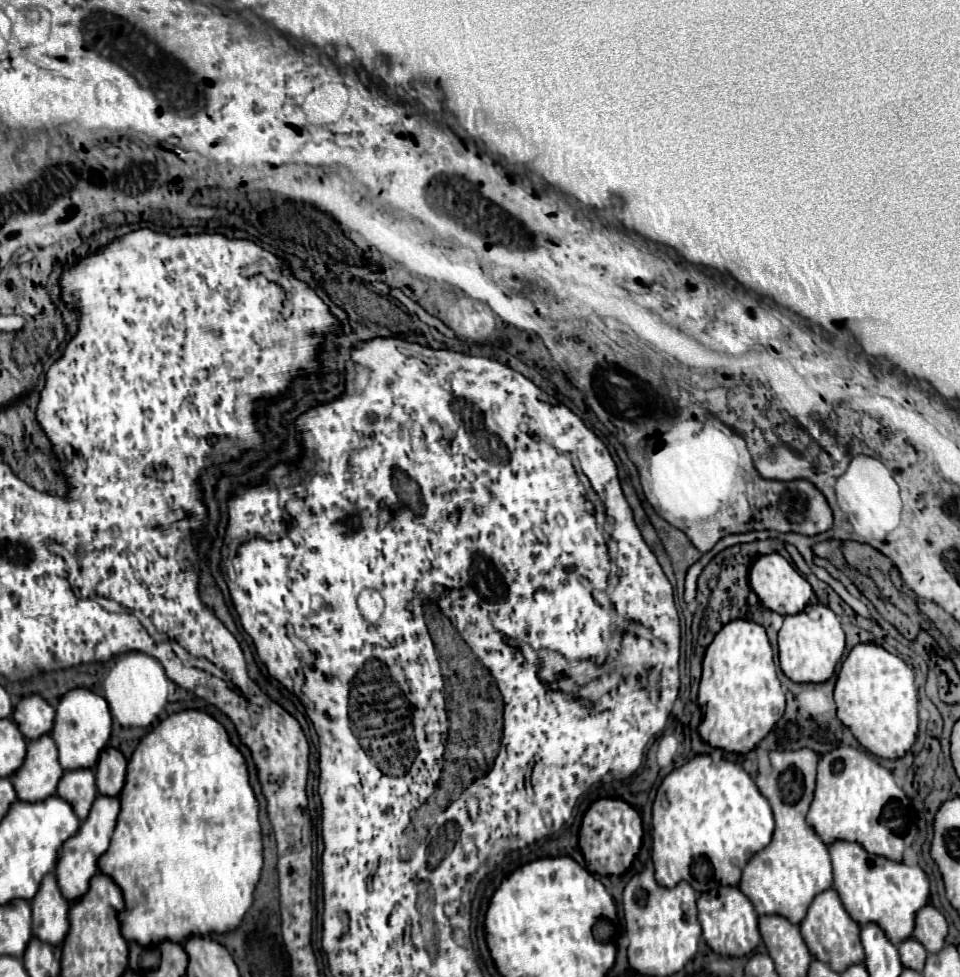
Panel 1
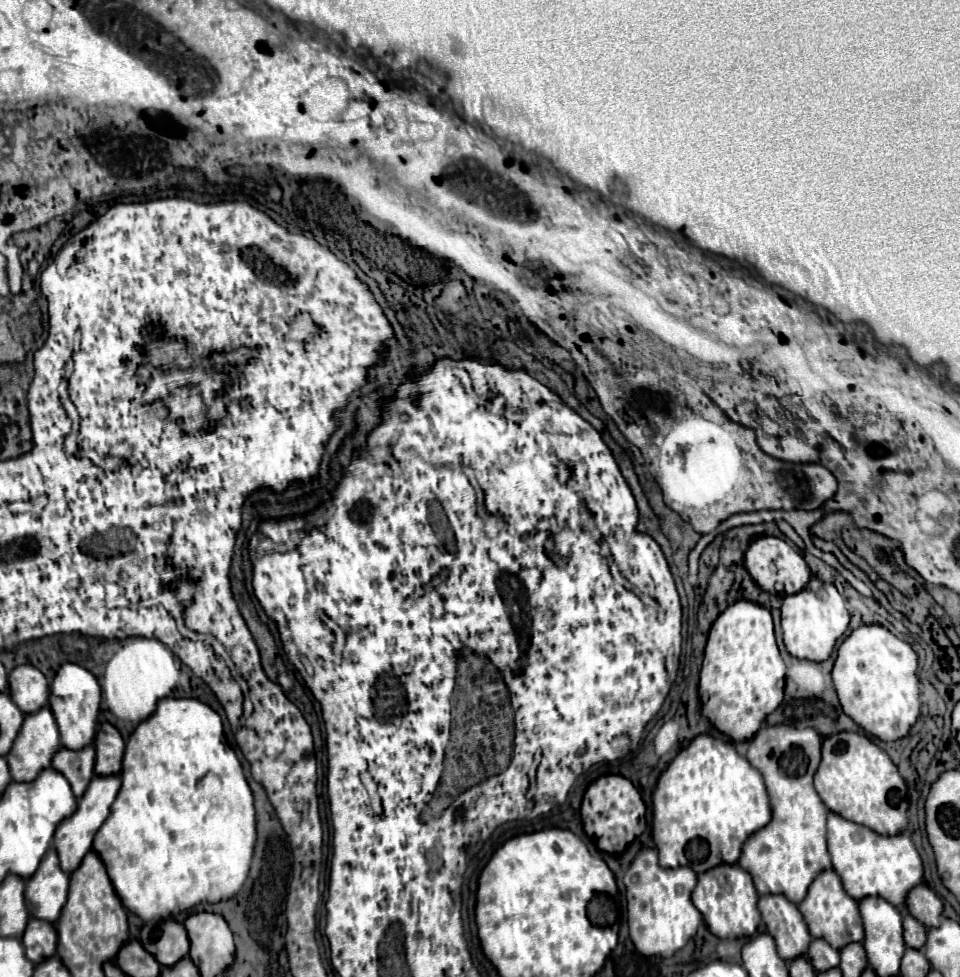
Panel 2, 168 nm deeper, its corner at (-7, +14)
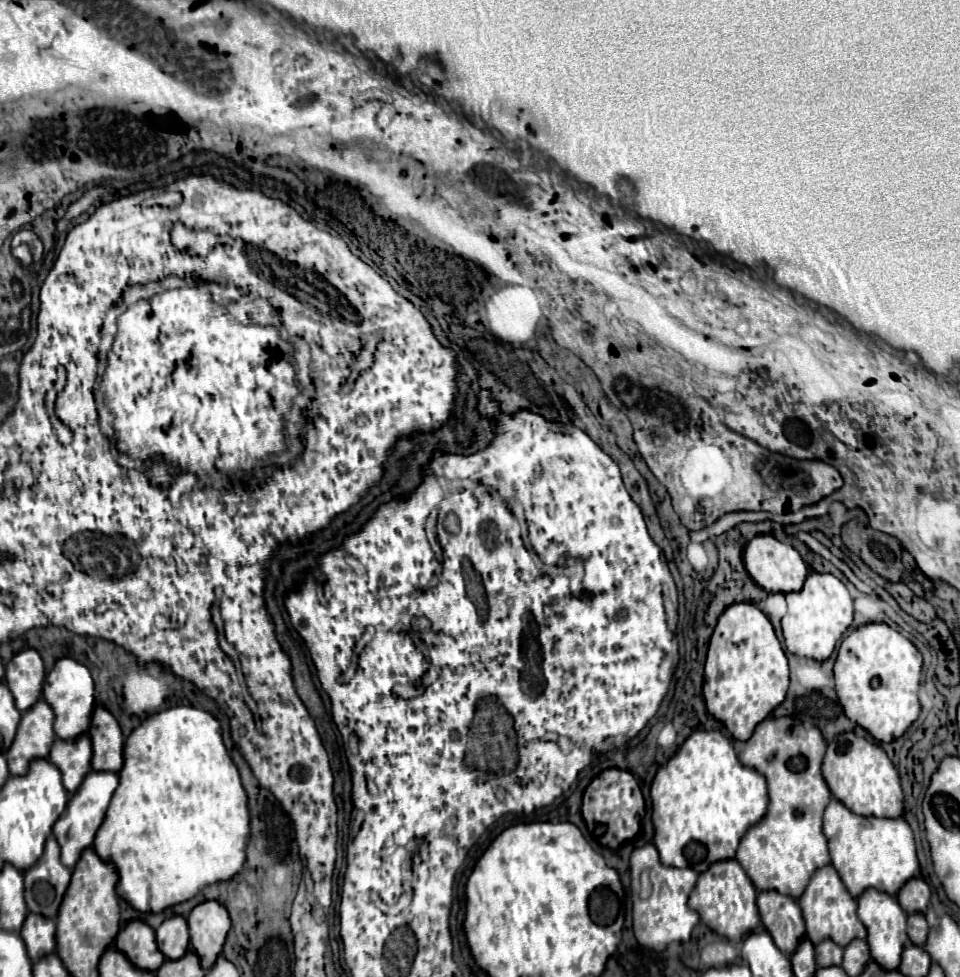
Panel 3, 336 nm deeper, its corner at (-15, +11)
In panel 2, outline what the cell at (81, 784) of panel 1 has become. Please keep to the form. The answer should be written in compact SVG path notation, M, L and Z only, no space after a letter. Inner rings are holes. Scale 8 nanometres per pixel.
M94 746L76 752L68 748L60 748L60 752L56 752L56 760L52 760L52 768L58 770L70 782L76 798L82 798L88 784L92 782L94 764L96 764Z

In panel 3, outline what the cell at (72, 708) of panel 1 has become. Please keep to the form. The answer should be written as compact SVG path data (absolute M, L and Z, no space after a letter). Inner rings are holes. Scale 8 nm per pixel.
M70 657L58 659L54 663L54 667L50 669L50 673L46 673L46 677L44 677L42 697L54 711L54 733L60 739L72 741L80 733L88 731L90 715L94 709L94 681L90 677L90 671L82 663L78 663Z

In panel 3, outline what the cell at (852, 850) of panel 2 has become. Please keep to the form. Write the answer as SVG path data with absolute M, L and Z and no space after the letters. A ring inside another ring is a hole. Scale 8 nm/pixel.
M832 797L824 811L822 833L828 841L830 863L836 867L852 897L858 897L868 887L874 887L888 895L896 895L904 879L912 879L912 875L918 875L914 835L902 817L878 819L854 815L846 805Z

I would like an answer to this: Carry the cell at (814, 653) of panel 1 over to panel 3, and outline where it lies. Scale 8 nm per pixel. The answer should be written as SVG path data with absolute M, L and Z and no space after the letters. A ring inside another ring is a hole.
M810 571L798 593L786 593L788 613L782 617L786 649L800 657L824 661L834 653L838 639L852 623L852 597L844 583L830 573Z

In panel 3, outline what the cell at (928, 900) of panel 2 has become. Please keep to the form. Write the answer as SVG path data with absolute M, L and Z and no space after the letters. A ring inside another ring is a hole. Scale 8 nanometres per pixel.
M914 877L900 887L896 899L906 913L924 913L930 903L930 887L924 883L924 879Z

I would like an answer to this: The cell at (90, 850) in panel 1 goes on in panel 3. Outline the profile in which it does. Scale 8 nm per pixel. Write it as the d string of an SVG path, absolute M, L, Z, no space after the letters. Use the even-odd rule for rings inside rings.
M90 771L84 777L84 783L80 783L80 787L72 793L72 797L68 799L68 805L64 809L64 813L58 817L58 821L52 827L52 833L62 849L62 863L66 867L74 867L76 859L80 859L80 851L84 851L84 847L90 847L94 841L94 835L98 831L98 827L102 825L106 807L114 795L118 787L118 775L112 771Z

